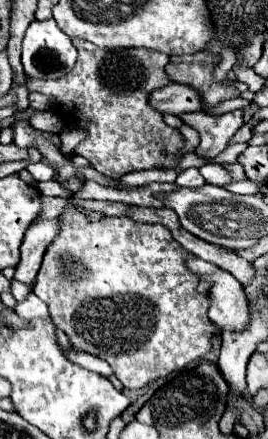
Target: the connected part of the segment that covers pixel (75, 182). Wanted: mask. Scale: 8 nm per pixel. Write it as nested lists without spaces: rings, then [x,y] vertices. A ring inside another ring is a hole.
[[[55,175],[55,181],[59,181],[59,183],[61,183],[65,189],[69,189],[71,193],[77,193],[77,191],[85,185],[85,179],[81,179],[79,175],[73,175],[73,177],[69,177],[67,181],[61,181],[59,175]]]

